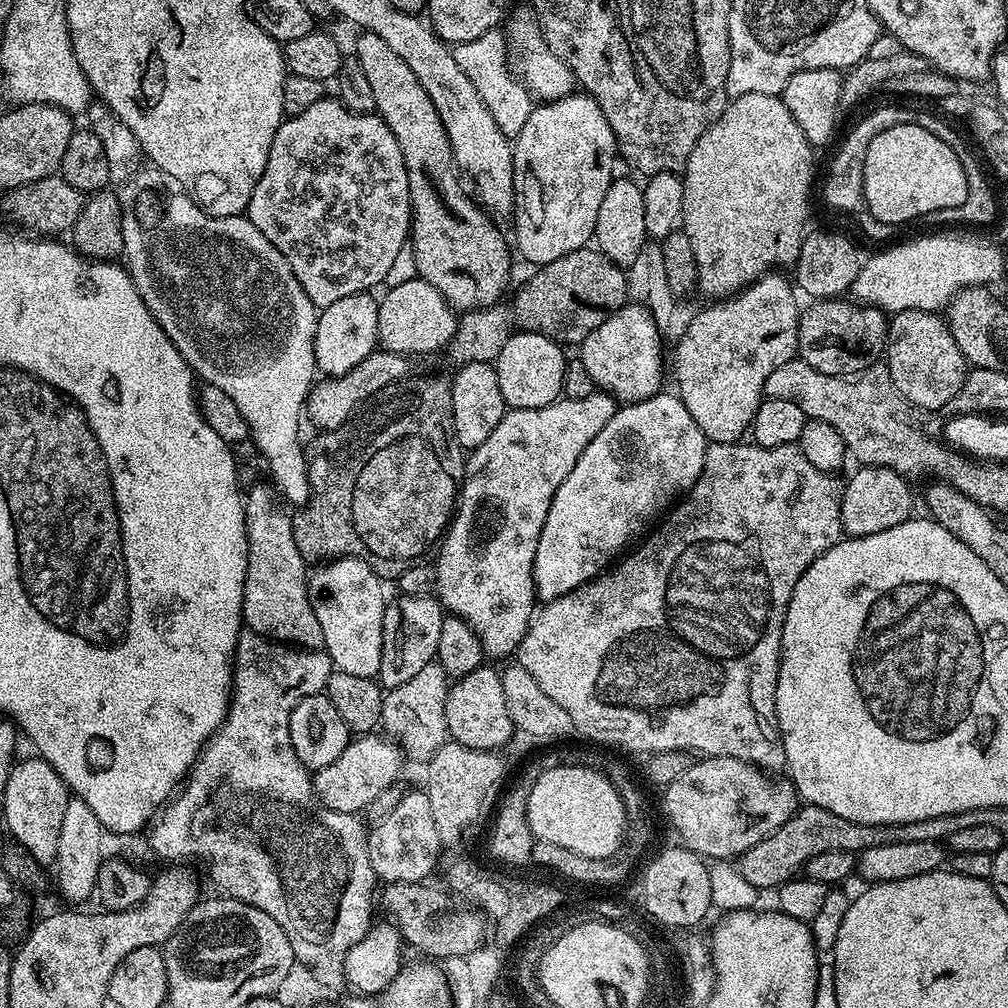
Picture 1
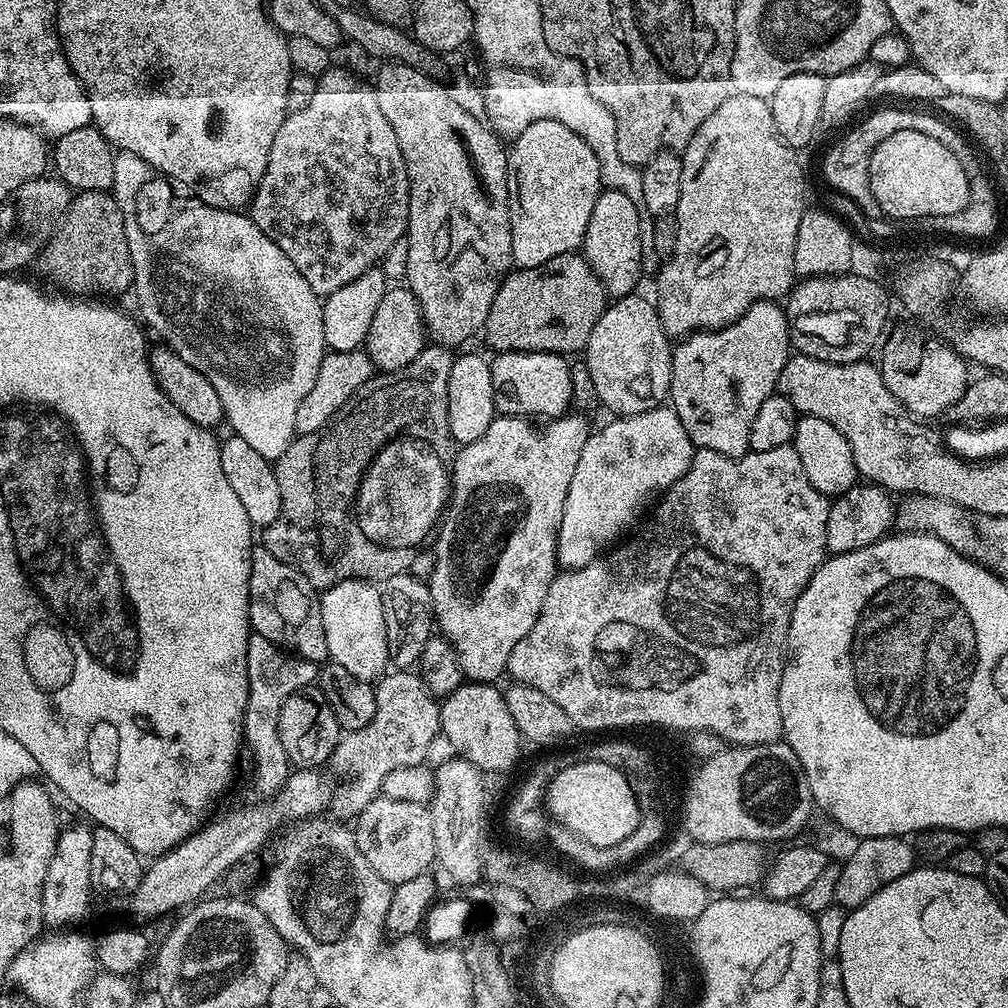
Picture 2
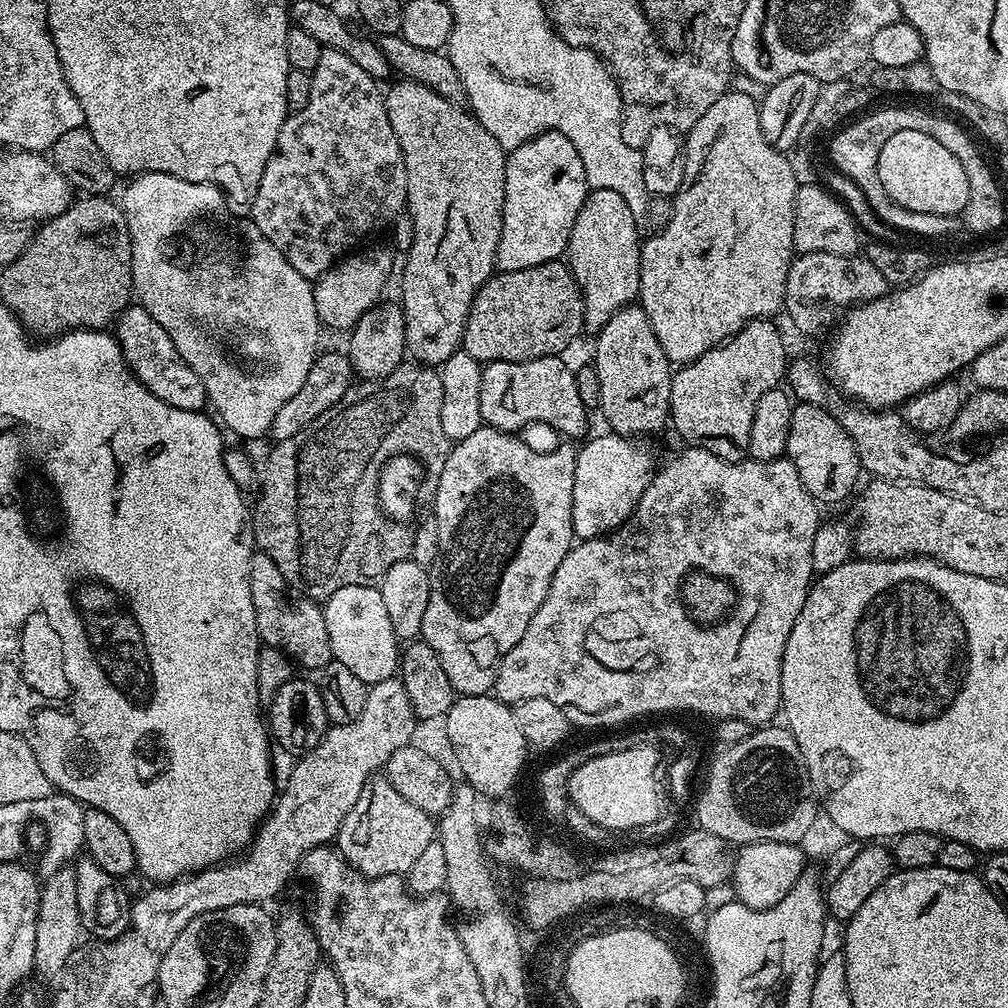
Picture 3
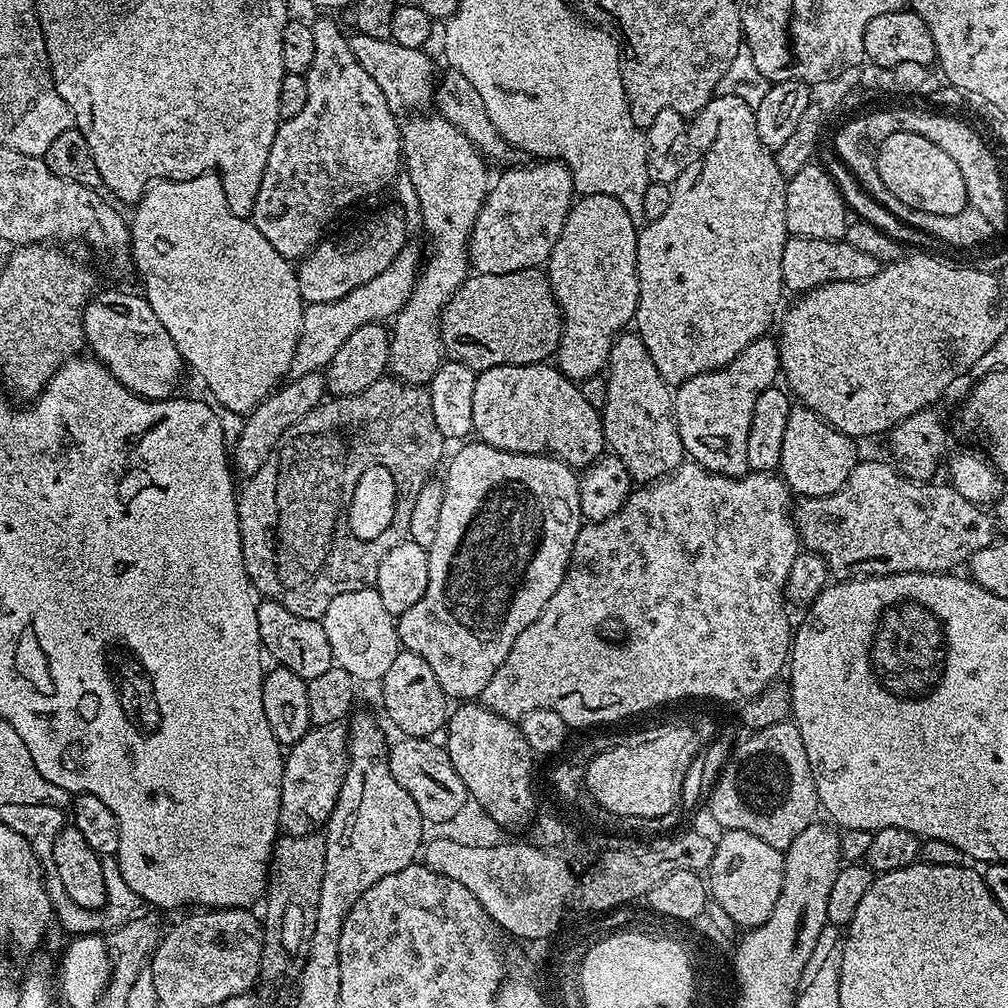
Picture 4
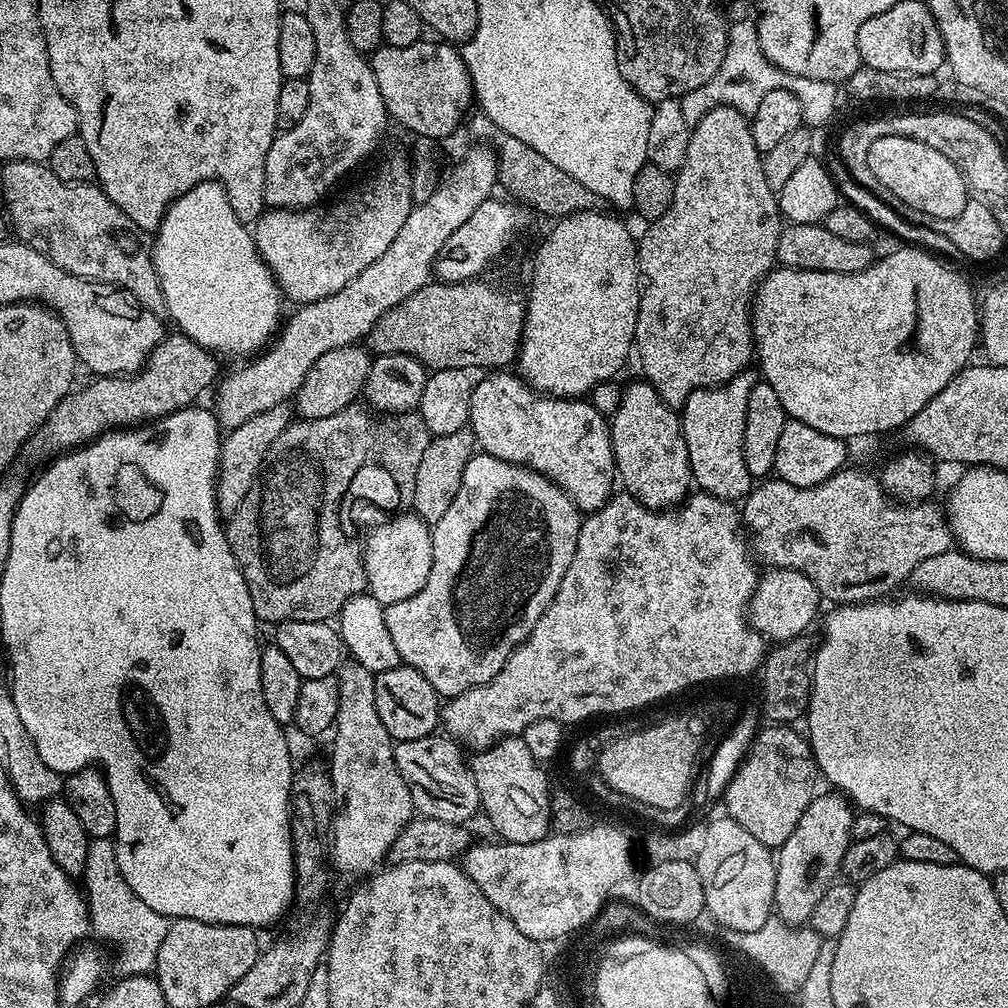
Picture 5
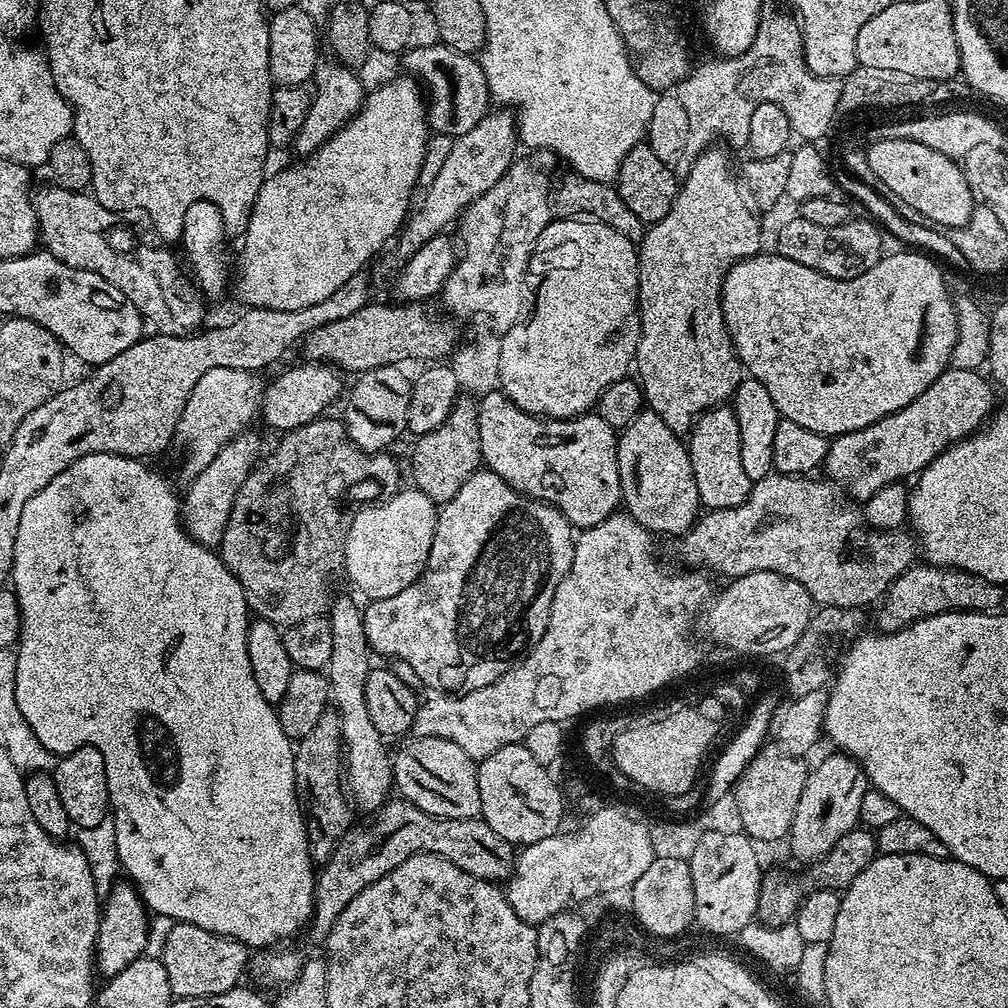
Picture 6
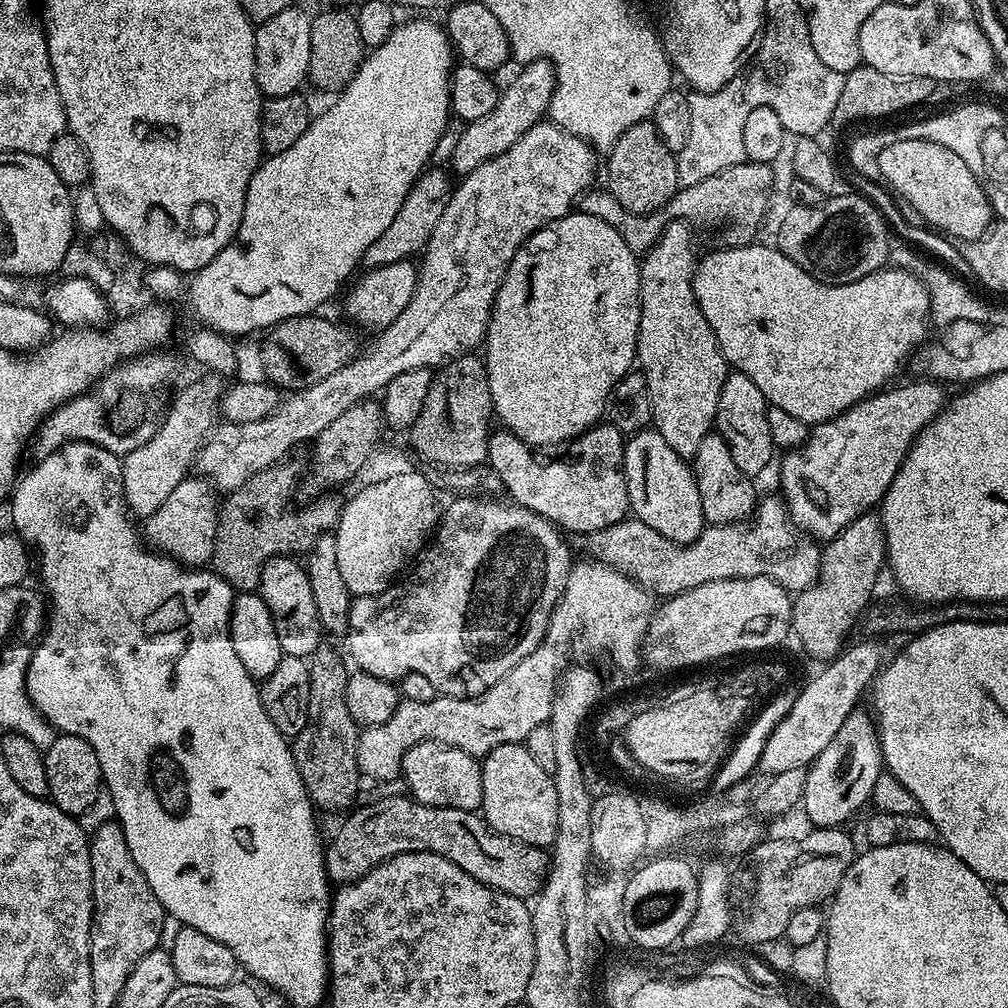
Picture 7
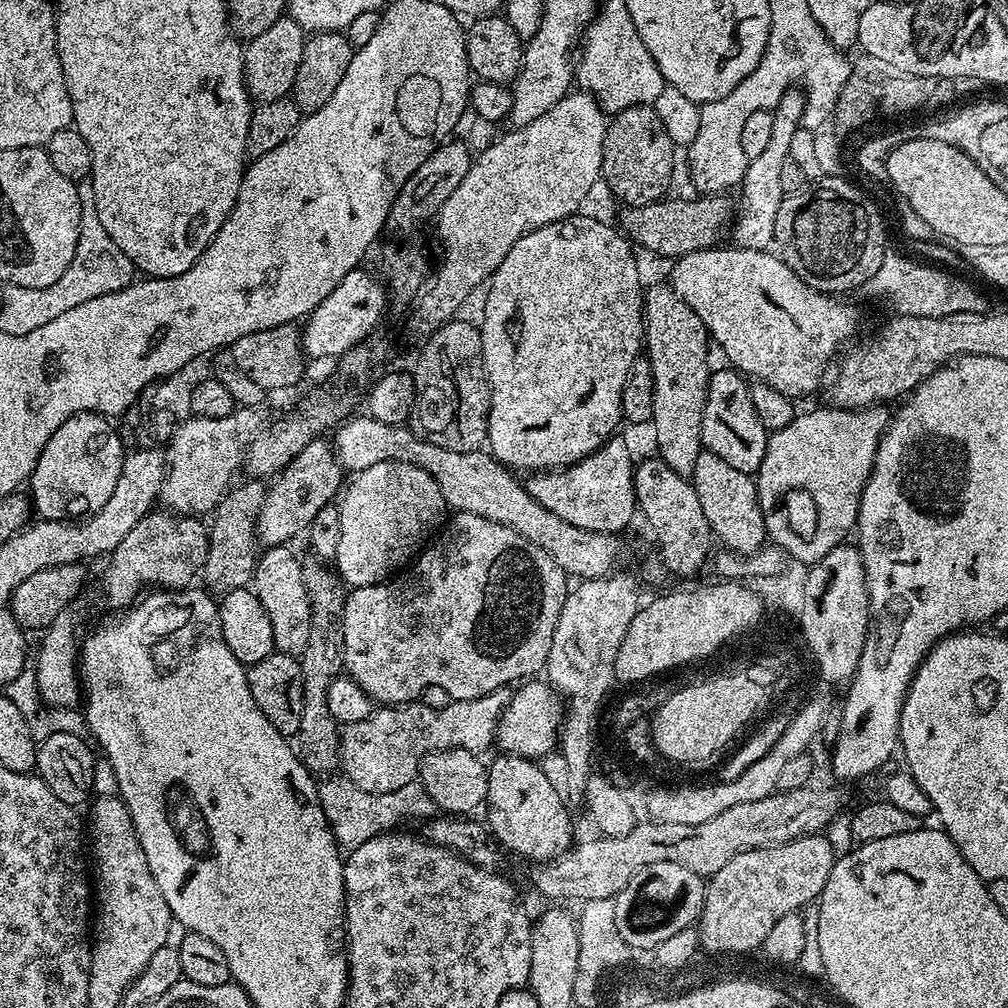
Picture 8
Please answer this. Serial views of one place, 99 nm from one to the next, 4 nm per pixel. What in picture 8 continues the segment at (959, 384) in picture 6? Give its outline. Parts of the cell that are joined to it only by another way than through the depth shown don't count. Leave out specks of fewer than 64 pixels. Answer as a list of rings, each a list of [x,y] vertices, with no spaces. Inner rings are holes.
[[[884,406],[871,408],[816,408],[813,412],[801,411],[782,430],[771,433],[766,442],[762,466],[754,474],[756,493],[764,515],[767,539],[780,548],[785,557],[792,556],[797,565],[817,564],[830,550],[845,543],[855,529],[862,490],[872,473],[880,435],[888,427],[889,409]]]

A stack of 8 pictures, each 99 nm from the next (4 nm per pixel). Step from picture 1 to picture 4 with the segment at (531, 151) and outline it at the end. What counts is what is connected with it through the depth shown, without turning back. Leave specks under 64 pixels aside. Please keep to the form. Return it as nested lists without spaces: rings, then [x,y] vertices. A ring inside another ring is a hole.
[[[555,158],[536,162],[533,168],[512,166],[489,187],[488,198],[468,239],[468,258],[479,274],[510,274],[547,265],[574,203],[570,170]]]

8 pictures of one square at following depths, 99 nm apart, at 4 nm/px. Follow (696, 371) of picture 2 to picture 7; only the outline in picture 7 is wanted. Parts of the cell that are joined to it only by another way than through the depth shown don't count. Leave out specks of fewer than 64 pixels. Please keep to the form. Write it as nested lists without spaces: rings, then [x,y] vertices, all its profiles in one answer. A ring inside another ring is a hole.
[[[709,434],[702,438],[698,454],[692,457],[690,467],[696,474],[698,498],[702,498],[702,514],[709,525],[738,524],[747,521],[755,512],[758,503],[753,477],[738,470],[730,446],[718,434]]]

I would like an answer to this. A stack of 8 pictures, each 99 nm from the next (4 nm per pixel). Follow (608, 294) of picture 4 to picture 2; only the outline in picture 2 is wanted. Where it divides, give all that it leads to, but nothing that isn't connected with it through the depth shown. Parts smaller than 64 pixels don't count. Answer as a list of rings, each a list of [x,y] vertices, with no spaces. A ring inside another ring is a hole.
[[[610,188],[601,191],[598,202],[594,202],[594,211],[590,214],[590,226],[586,226],[582,255],[604,284],[609,297],[619,298],[637,291],[636,283],[642,279],[641,223],[641,209],[633,200],[626,198],[626,194],[618,190]]]

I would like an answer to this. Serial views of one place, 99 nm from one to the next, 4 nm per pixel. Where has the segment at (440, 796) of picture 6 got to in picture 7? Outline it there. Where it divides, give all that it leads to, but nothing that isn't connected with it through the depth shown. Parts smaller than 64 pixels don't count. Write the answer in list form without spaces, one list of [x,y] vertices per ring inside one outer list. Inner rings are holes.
[[[427,740],[406,750],[400,771],[407,791],[418,803],[470,812],[479,809],[484,802],[480,765],[481,761],[475,756],[446,746],[438,740]]]

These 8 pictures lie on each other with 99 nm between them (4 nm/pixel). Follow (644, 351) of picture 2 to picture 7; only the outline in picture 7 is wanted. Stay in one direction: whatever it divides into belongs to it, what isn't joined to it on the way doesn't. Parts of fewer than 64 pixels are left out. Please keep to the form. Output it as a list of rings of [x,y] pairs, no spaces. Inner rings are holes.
[[[645,430],[627,437],[624,445],[624,477],[631,515],[646,522],[650,530],[658,530],[658,534],[679,544],[693,544],[704,532],[706,521],[702,514],[702,498],[698,498],[696,474],[689,461],[683,460],[678,454],[674,454],[674,450],[670,450],[670,446],[666,446],[666,438],[662,438],[662,434],[655,430]]]

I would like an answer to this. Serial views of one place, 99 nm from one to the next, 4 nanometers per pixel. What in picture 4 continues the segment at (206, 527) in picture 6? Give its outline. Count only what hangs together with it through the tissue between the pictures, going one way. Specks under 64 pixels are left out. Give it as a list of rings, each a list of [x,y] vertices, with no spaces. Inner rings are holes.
[[[320,372],[302,374],[291,382],[293,384],[285,383],[272,395],[267,396],[254,411],[247,413],[245,420],[248,421],[245,422],[244,429],[236,440],[236,452],[234,448],[234,468],[239,475],[241,472],[241,477],[247,478],[255,474],[284,437],[286,430],[297,424],[303,416],[310,414],[310,410],[317,408],[325,399],[326,380]]]

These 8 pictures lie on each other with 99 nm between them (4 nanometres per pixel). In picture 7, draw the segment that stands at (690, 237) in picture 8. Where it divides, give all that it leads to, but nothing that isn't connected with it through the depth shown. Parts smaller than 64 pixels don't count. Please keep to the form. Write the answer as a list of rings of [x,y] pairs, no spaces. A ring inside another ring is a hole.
[[[751,162],[723,168],[710,178],[702,178],[702,182],[694,182],[694,186],[680,188],[659,212],[649,212],[646,216],[626,210],[622,202],[618,202],[618,198],[607,190],[585,192],[579,197],[578,208],[594,218],[602,218],[606,226],[614,226],[614,230],[622,234],[622,242],[626,242],[626,246],[637,254],[650,251],[664,233],[664,228],[673,222],[683,222],[697,229],[724,228],[723,243],[729,248],[742,248],[757,239],[756,231],[768,212],[768,199],[772,196],[772,171],[773,165]]]

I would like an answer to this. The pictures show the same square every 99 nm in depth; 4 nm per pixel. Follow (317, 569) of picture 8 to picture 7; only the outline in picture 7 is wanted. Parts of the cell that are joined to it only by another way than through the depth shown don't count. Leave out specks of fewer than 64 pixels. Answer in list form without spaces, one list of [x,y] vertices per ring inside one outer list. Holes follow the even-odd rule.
[[[322,646],[311,656],[308,673],[308,721],[304,729],[291,741],[292,757],[313,805],[321,813],[343,813],[353,807],[352,802],[360,788],[360,780],[362,781],[360,767],[356,765],[358,726],[350,710],[346,710],[346,682],[350,672],[349,669],[344,669],[344,660],[334,649]]]

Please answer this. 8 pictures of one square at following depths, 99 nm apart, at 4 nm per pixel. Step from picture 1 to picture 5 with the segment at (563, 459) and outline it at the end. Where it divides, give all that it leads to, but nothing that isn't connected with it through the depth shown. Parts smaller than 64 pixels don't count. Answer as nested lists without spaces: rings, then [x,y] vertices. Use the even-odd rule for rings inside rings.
[[[493,456],[485,457],[483,462],[485,466],[478,466],[474,462],[466,464],[462,474],[462,482],[459,483],[458,492],[454,496],[453,502],[450,504],[449,509],[446,510],[445,516],[441,521],[432,526],[431,546],[434,550],[434,555],[431,559],[431,574],[426,580],[426,585],[423,586],[423,589],[418,594],[412,595],[402,602],[389,604],[384,610],[386,628],[388,630],[392,628],[416,628],[416,648],[402,648],[404,653],[400,655],[401,661],[410,658],[412,650],[432,650],[432,681],[430,681],[430,686],[434,686],[434,690],[444,698],[461,696],[463,692],[470,690],[474,686],[482,686],[486,682],[490,682],[490,678],[497,676],[502,670],[502,666],[506,666],[506,662],[513,650],[532,633],[528,628],[514,628],[514,626],[518,626],[524,620],[526,610],[528,610],[528,624],[536,624],[538,622],[538,618],[550,606],[552,593],[558,590],[558,586],[574,558],[574,550],[578,546],[578,530],[580,529],[582,513],[576,507],[576,503],[559,486],[550,482],[544,475],[540,475],[536,471],[518,467],[517,464],[504,462]],[[450,628],[476,628],[480,632],[476,632],[476,638],[472,638],[472,640],[468,640],[464,644],[460,632],[458,630],[454,632]]]

